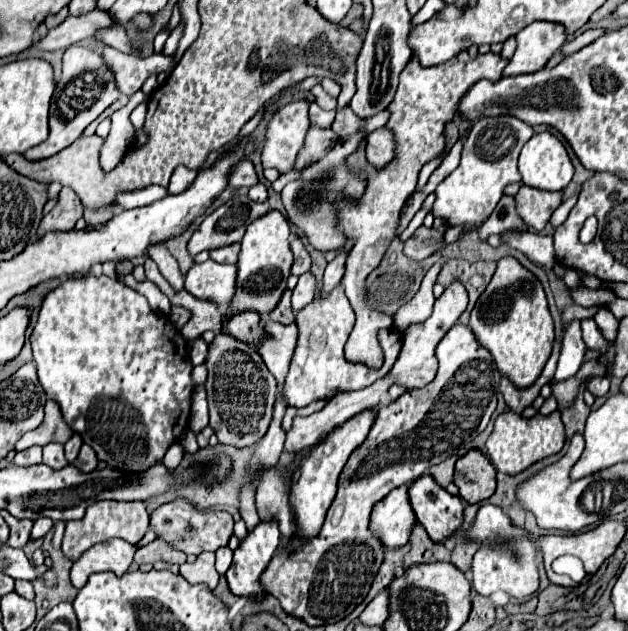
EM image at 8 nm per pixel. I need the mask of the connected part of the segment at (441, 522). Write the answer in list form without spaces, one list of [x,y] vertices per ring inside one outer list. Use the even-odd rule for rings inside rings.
[[[431,474],[409,484],[409,500],[417,520],[433,540],[451,536],[463,524],[463,500],[439,486]]]

